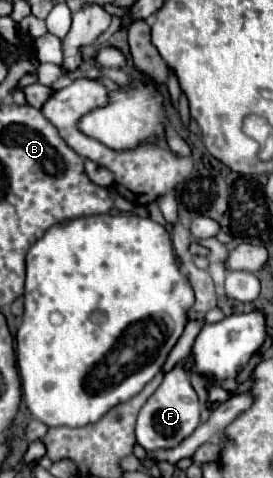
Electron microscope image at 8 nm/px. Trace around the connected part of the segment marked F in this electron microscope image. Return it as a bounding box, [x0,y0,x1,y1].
[135,364,199,452]

